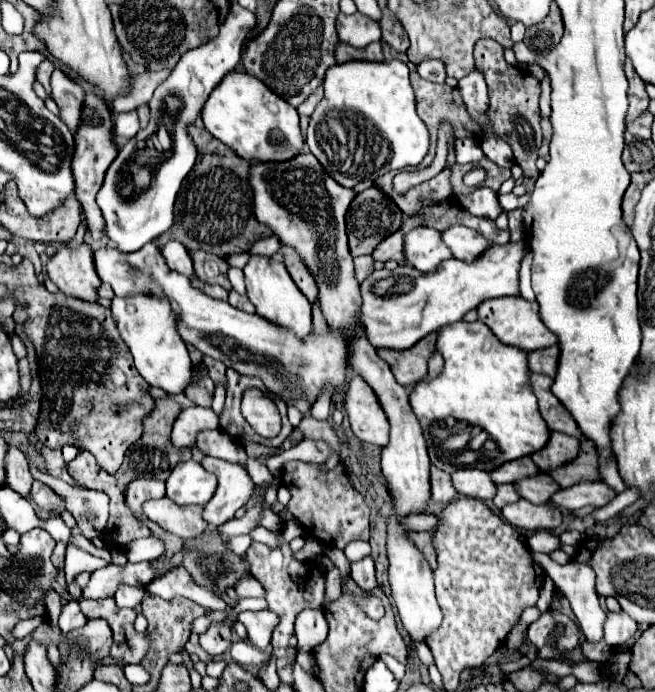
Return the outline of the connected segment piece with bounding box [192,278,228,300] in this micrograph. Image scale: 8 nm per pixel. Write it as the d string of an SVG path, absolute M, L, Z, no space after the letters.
M192 278L192 284L196 284L196 288L200 288L202 292L206 292L206 294L208 294L208 296L212 296L212 298L228 300L228 292L226 292L222 286L208 286L208 284L200 282L198 278Z

